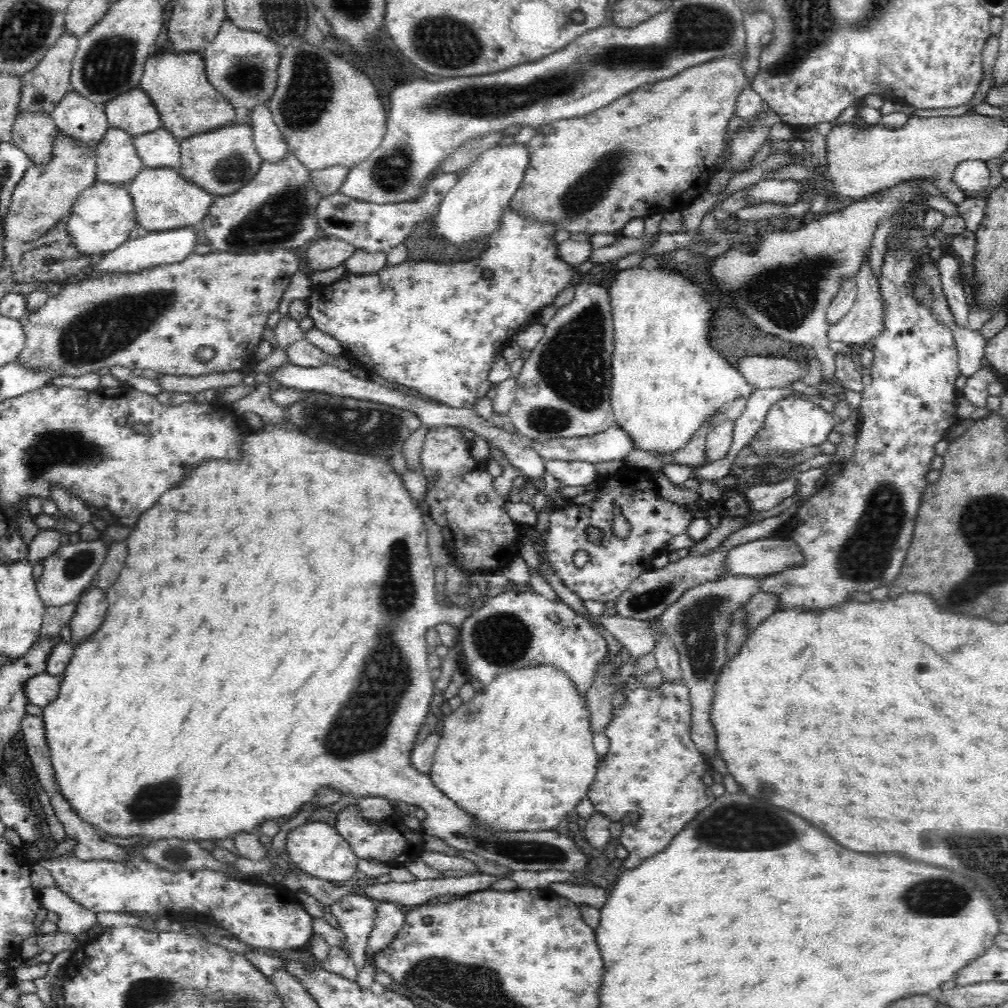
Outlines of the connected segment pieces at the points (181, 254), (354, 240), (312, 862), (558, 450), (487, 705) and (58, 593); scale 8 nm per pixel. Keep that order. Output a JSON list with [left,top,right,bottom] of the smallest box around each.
[[96,226,198,274],[316,172,459,252],[286,821,358,882],[529,424,635,463],[428,663,601,832],[37,538,110,606]]

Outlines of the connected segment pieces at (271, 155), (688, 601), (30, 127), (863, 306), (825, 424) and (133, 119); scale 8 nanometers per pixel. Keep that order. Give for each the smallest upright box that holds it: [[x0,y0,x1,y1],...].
[[246,103,288,162],[599,575,762,760],[10,113,57,164],[827,261,884,347],[748,394,838,457],[104,88,161,137]]

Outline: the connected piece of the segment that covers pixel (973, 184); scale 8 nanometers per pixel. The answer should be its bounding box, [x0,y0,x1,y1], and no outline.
[952,160,990,192]

